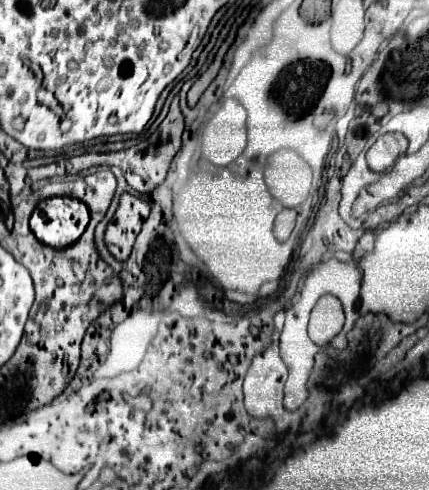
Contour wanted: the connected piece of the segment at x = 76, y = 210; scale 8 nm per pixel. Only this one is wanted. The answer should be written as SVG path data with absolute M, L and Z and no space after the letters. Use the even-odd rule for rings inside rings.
M50 197L30 217L30 229L38 241L62 249L78 241L90 221L88 207L72 197Z

